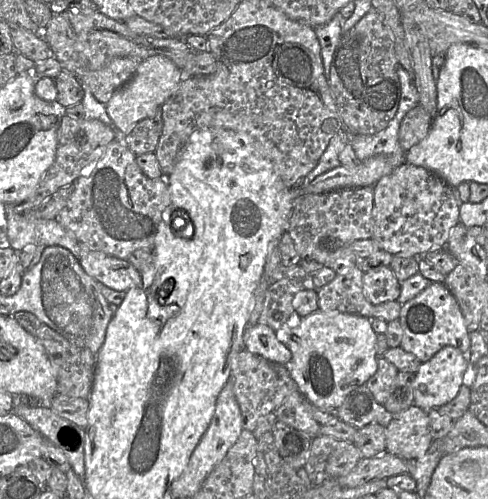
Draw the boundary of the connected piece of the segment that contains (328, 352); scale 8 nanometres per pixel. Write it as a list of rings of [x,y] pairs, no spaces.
[[[317,310],[303,318],[297,318],[297,325],[288,332],[287,347],[292,353],[292,359],[284,366],[289,370],[298,390],[312,405],[337,409],[351,391],[365,385],[376,373],[376,338],[377,334],[367,317],[339,311]]]

